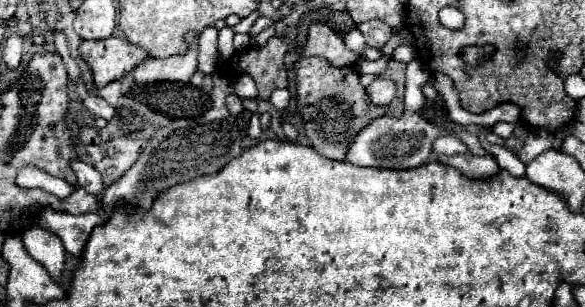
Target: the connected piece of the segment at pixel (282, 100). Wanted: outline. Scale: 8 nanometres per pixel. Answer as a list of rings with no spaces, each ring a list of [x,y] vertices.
[[[287,88],[275,89],[269,100],[279,111],[284,112],[289,107],[291,94]]]

